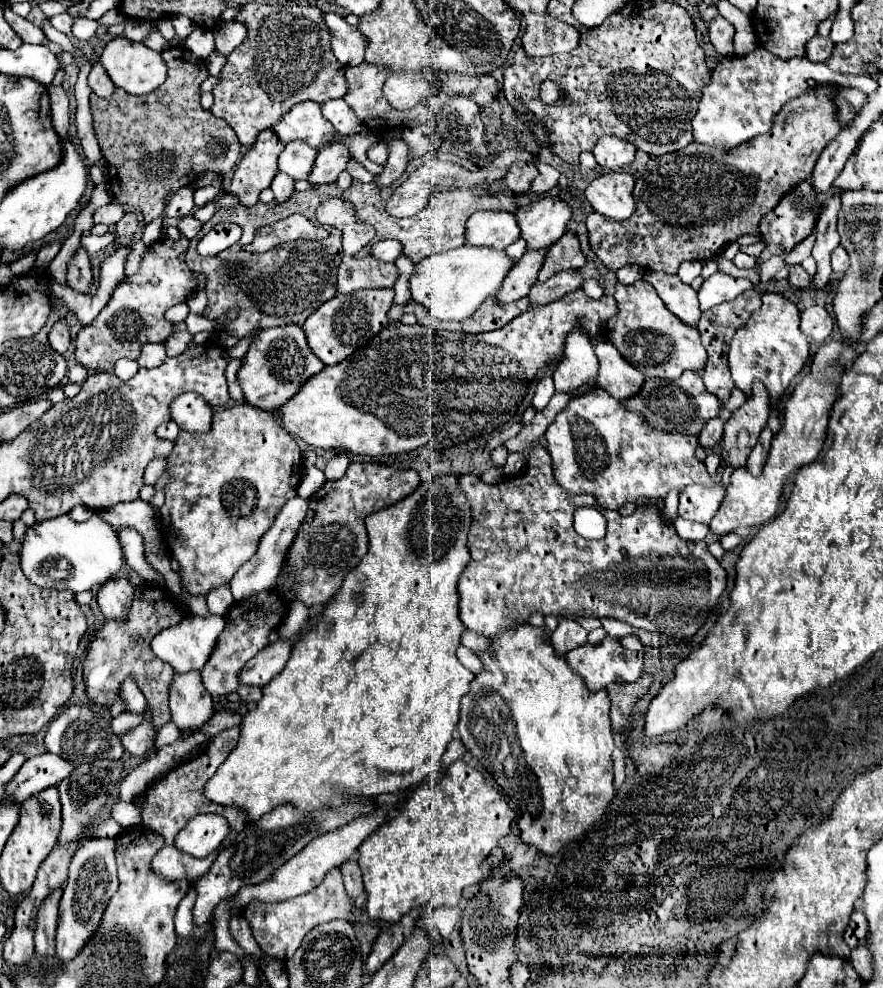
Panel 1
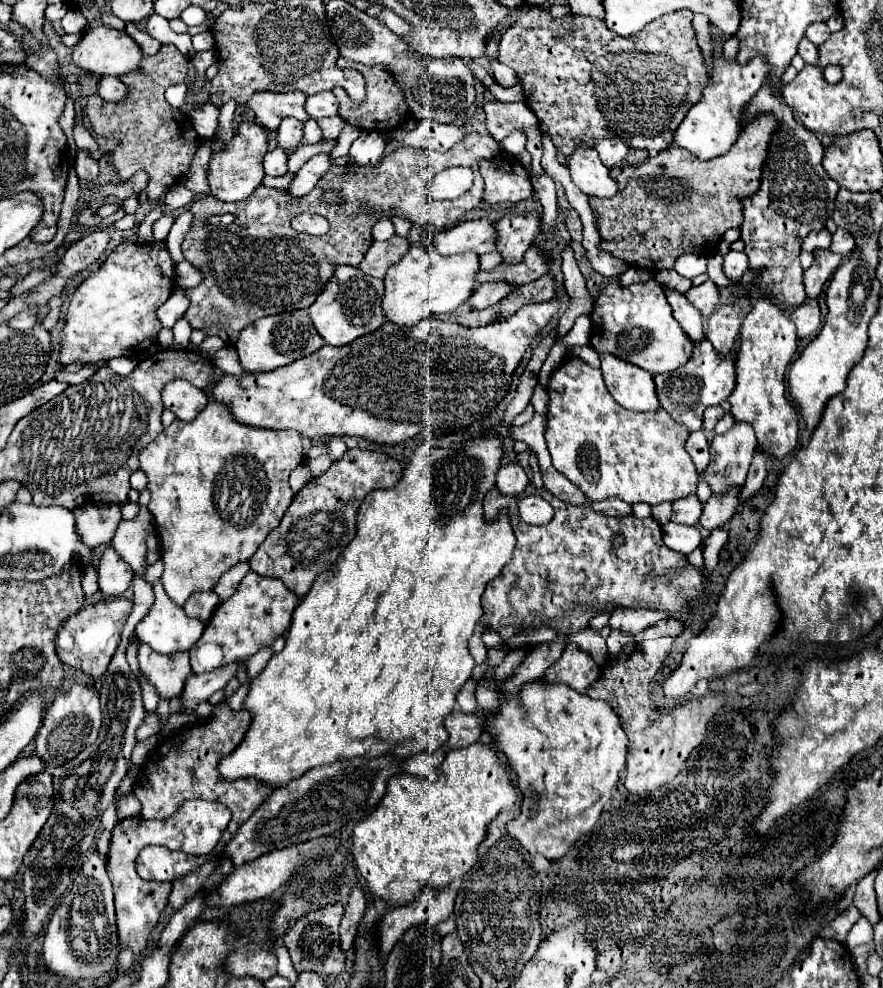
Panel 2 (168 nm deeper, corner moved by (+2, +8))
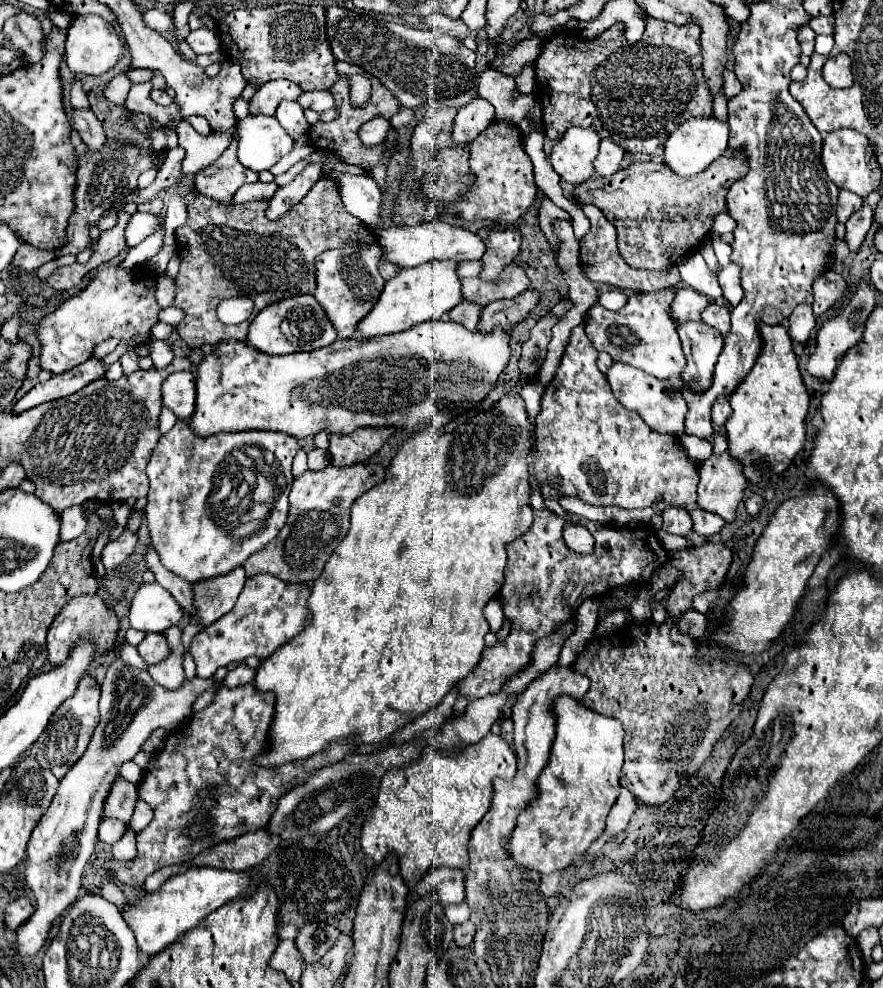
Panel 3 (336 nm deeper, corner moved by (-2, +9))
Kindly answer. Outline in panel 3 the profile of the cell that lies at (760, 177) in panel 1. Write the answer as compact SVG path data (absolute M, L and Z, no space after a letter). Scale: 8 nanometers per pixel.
M730 150L714 160L710 168L704 172L690 176L690 178L680 178L670 172L670 168L662 162L650 160L650 162L636 162L630 164L626 170L618 170L610 178L592 178L586 180L584 184L574 186L572 196L574 200L584 206L584 204L594 204L602 210L602 214L608 218L610 224L614 224L618 232L618 248L620 254L632 268L644 268L644 270L664 270L674 266L686 252L698 250L698 246L708 238L714 216L720 212L726 212L726 194L730 186L740 180L748 172L748 164L744 164L744 156L740 154L730 154Z

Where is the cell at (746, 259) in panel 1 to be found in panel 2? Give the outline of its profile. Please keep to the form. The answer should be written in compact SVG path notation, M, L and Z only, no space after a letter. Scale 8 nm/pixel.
M728 251L724 255L724 273L734 283L744 275L746 269L748 269L748 257L746 257L746 253L742 253L742 251Z

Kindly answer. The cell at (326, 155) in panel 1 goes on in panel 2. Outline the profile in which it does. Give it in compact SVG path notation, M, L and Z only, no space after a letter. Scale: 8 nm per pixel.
M314 155L310 161L306 161L300 171L294 175L294 181L290 185L290 193L292 195L306 195L308 191L314 189L314 185L318 183L318 179L328 173L330 169L330 155Z

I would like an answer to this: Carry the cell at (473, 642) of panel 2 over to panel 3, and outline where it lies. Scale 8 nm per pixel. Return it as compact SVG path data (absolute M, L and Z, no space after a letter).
M492 599L484 608L484 615L490 624L490 632L497 633L504 624L505 615L497 599Z

